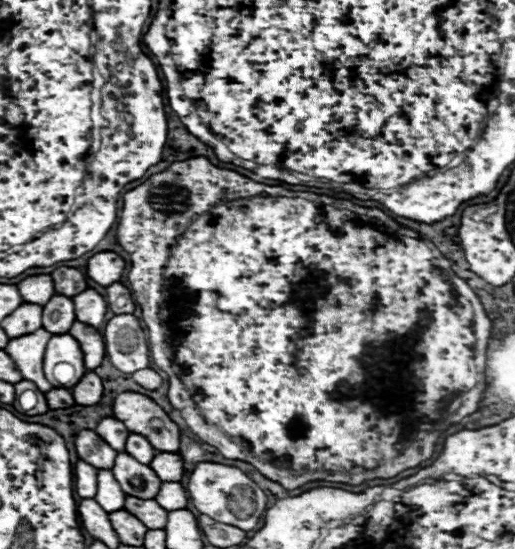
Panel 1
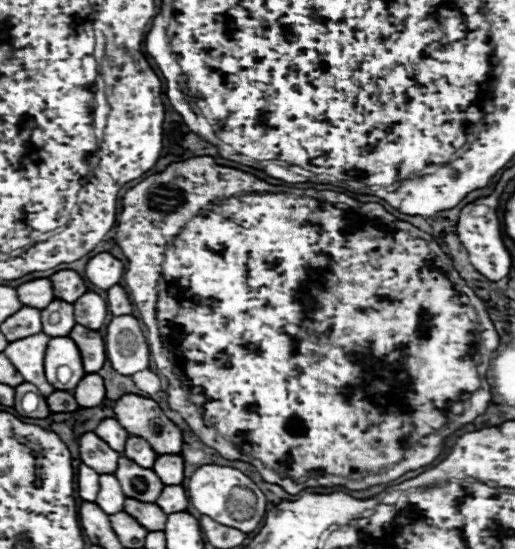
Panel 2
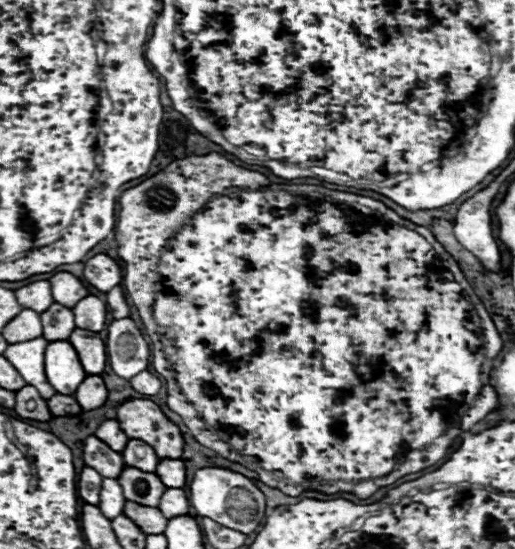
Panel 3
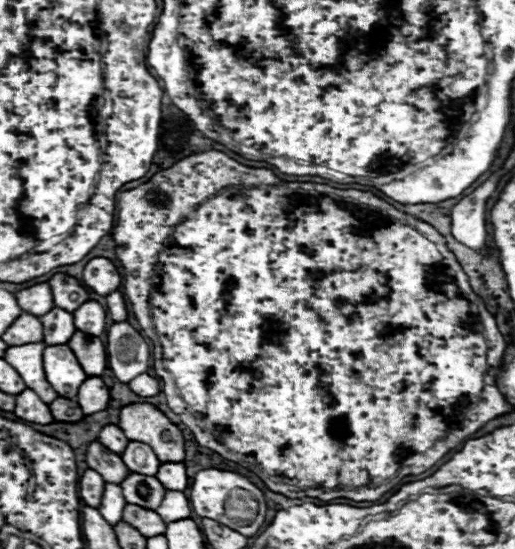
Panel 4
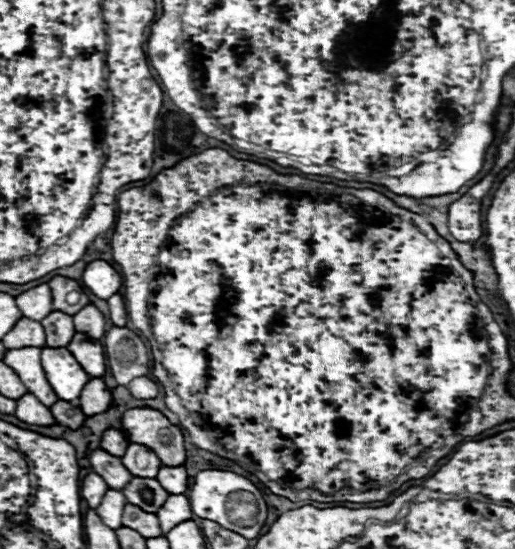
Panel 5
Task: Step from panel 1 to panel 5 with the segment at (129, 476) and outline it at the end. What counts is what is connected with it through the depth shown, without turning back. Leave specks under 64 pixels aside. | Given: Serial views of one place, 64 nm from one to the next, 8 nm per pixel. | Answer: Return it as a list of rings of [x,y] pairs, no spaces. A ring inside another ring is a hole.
[[[132,478],[122,492],[130,504],[154,514],[166,502],[168,496],[168,492],[156,482],[156,478]]]

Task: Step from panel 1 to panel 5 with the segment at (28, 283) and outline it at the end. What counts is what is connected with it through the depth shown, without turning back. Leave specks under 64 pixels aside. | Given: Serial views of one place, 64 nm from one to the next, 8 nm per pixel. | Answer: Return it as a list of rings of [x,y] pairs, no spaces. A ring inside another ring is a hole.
[[[40,284],[32,290],[26,290],[26,292],[18,294],[16,304],[18,304],[18,308],[22,310],[24,316],[28,316],[32,320],[38,320],[38,322],[54,310],[52,308],[52,294],[50,294],[48,284]]]

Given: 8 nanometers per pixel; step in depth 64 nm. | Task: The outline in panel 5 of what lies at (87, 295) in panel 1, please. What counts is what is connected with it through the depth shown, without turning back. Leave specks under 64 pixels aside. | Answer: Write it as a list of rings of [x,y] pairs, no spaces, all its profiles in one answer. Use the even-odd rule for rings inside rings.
[[[86,304],[78,314],[74,314],[74,328],[76,332],[82,332],[90,338],[100,340],[104,336],[104,314],[94,306],[94,304]]]

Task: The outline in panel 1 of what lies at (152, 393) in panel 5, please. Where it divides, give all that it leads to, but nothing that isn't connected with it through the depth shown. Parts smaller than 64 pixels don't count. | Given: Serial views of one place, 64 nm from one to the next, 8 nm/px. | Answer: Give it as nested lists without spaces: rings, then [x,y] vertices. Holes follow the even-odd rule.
[[[152,368],[138,370],[138,372],[132,374],[132,378],[134,378],[140,386],[144,386],[144,388],[148,388],[148,390],[158,390],[160,384],[162,384],[162,376],[160,376],[156,370],[152,370]]]

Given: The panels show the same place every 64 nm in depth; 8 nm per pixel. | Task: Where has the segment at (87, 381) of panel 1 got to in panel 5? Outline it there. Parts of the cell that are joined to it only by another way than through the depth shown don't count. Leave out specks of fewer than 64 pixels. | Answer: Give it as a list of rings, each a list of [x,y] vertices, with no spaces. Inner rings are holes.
[[[90,378],[90,382],[86,382],[86,386],[82,388],[82,396],[78,398],[78,404],[86,416],[102,414],[110,408],[112,394],[108,386],[102,382],[102,378]]]

